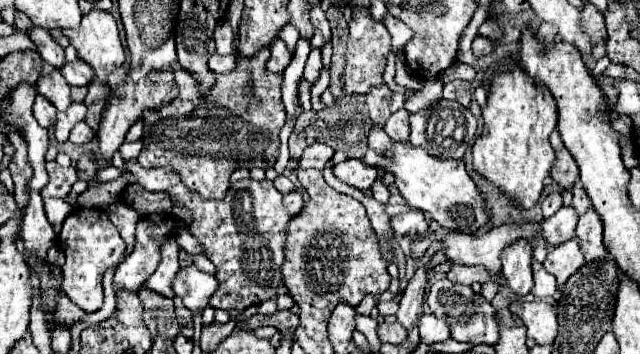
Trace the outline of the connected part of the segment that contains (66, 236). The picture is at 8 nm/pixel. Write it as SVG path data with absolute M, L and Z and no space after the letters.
M76 208L62 226L58 236L60 248L64 250L66 264L62 266L62 292L82 310L94 312L102 306L102 276L108 268L116 266L126 256L126 242L118 228L110 222L108 214L100 208Z

